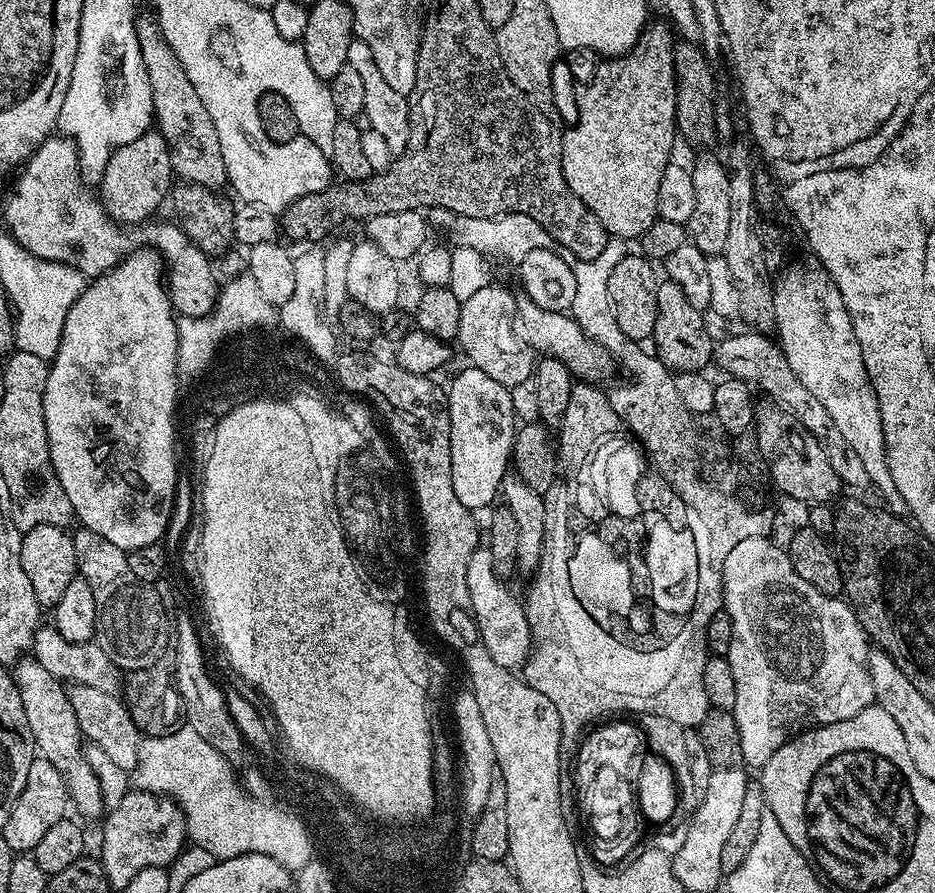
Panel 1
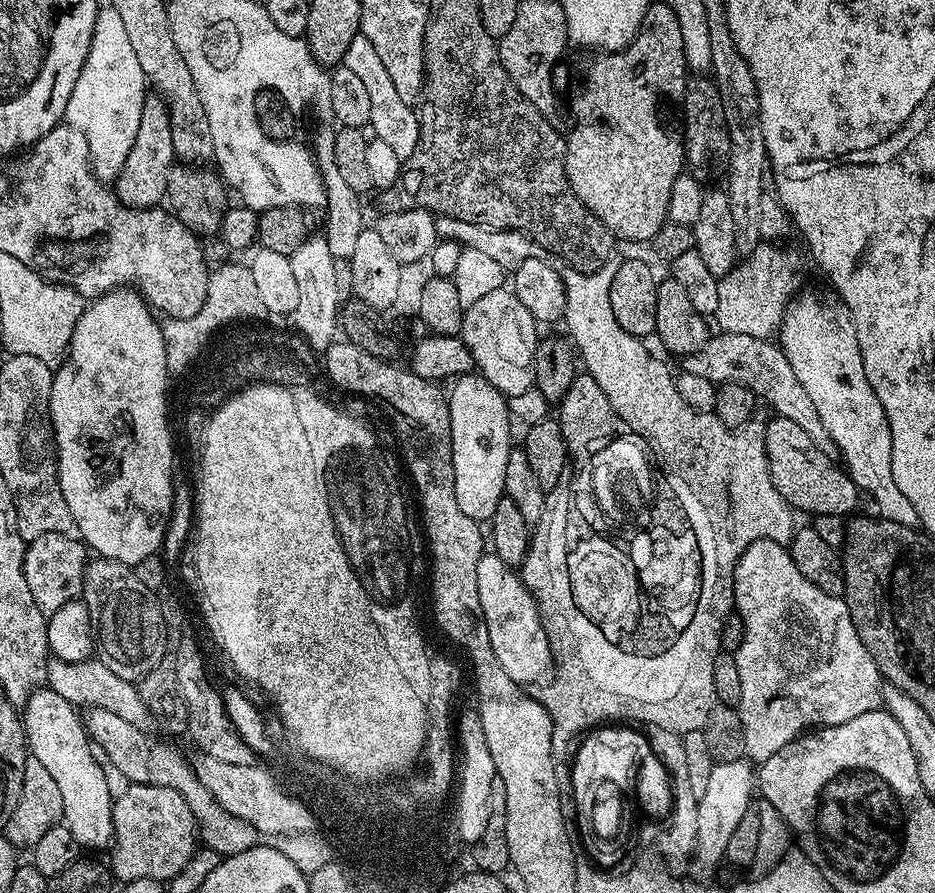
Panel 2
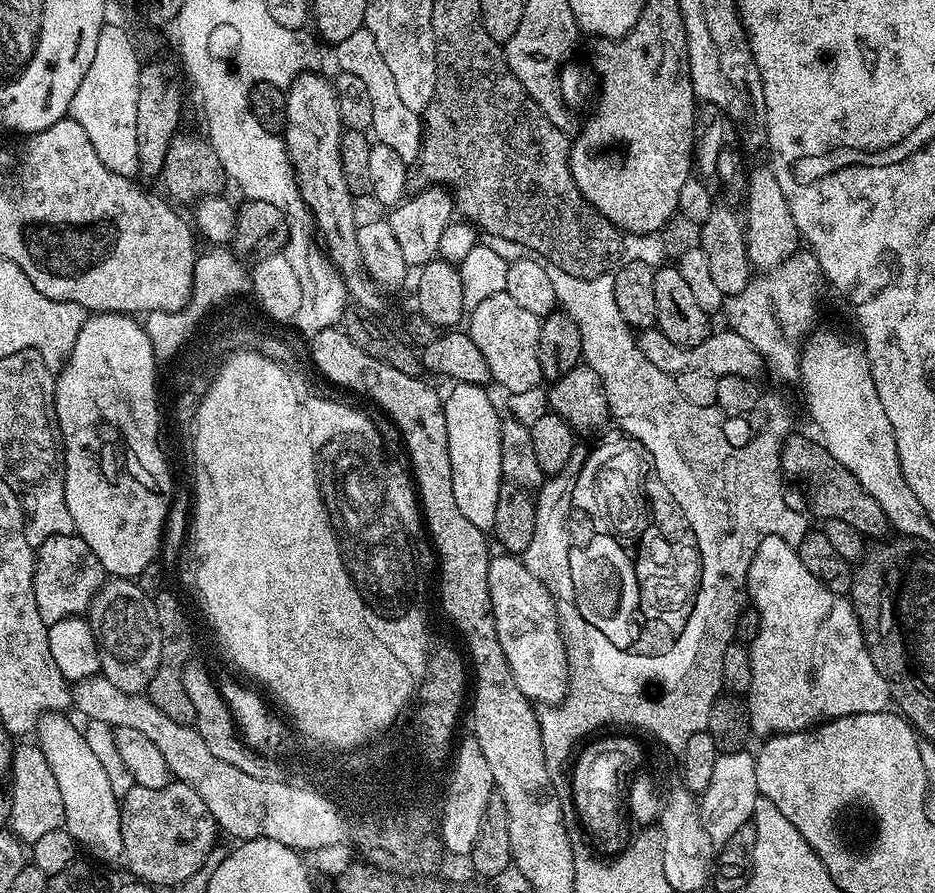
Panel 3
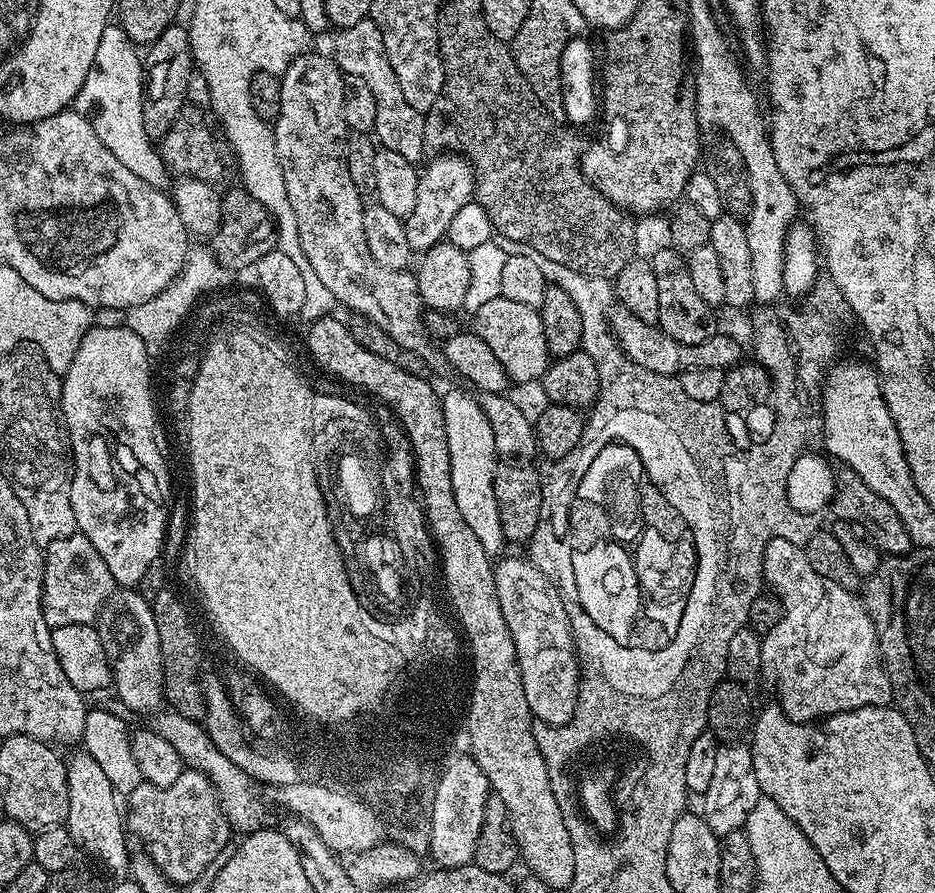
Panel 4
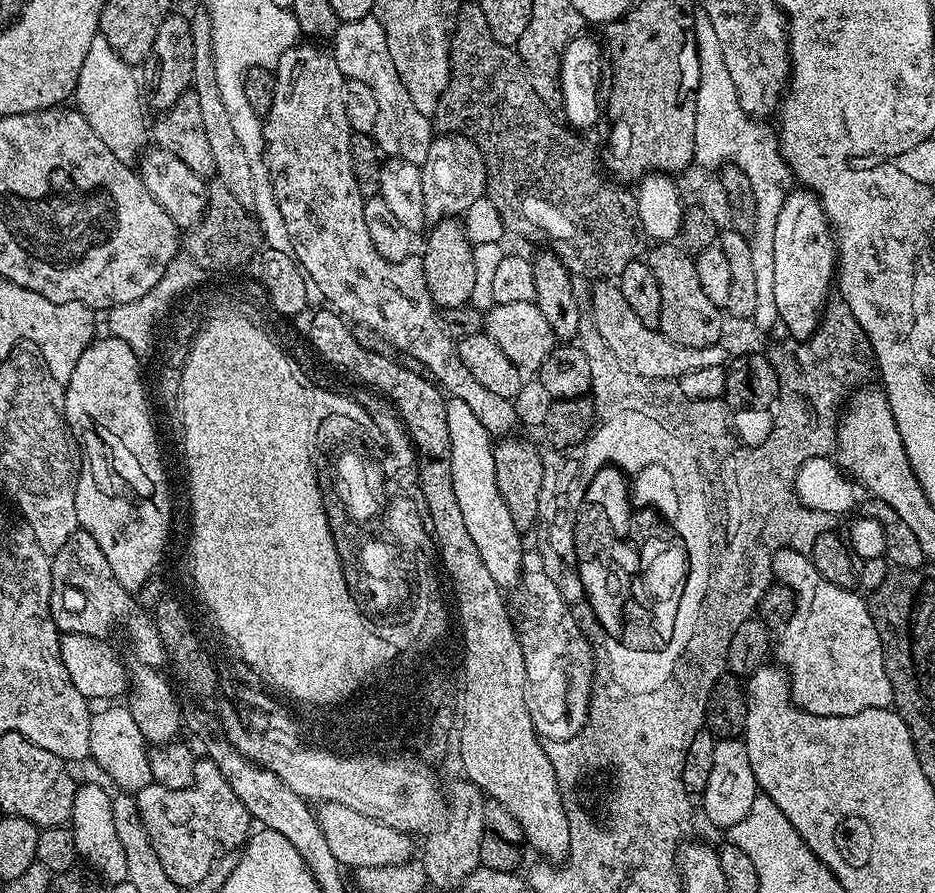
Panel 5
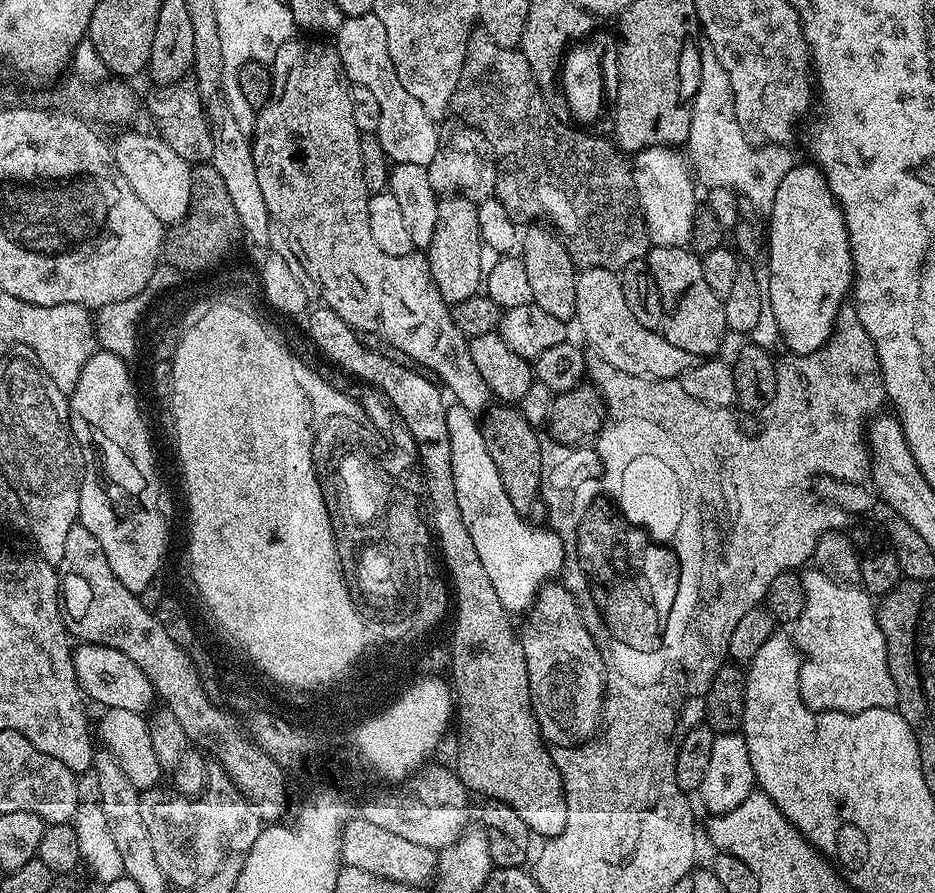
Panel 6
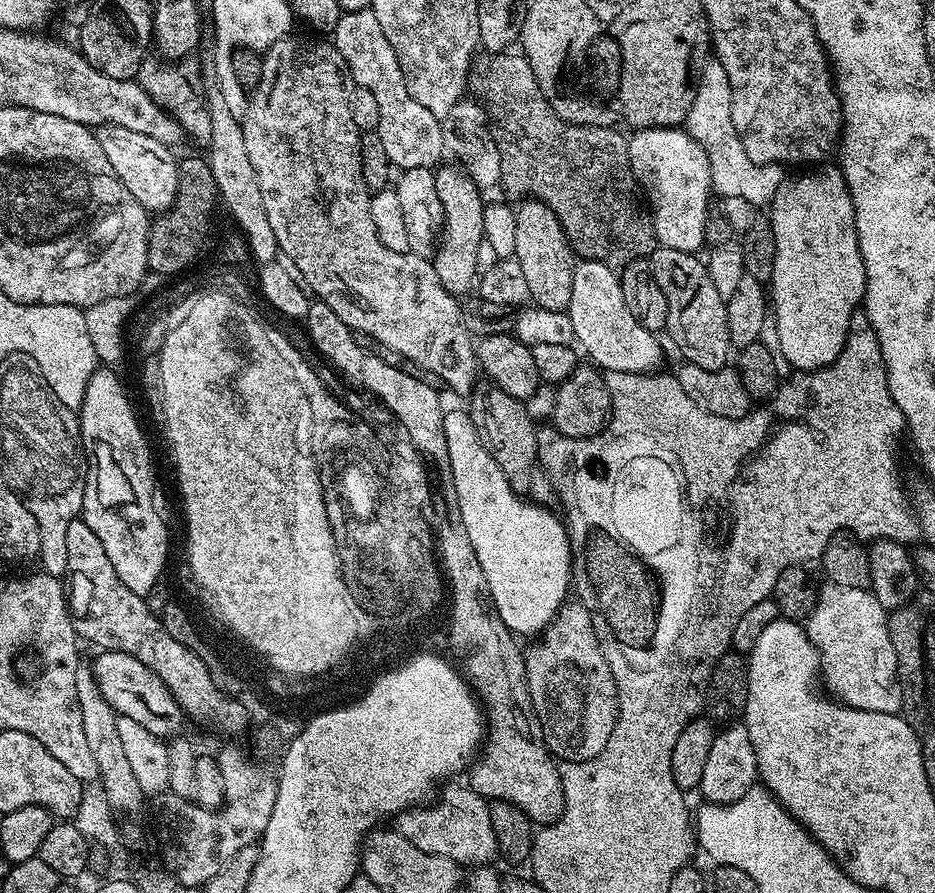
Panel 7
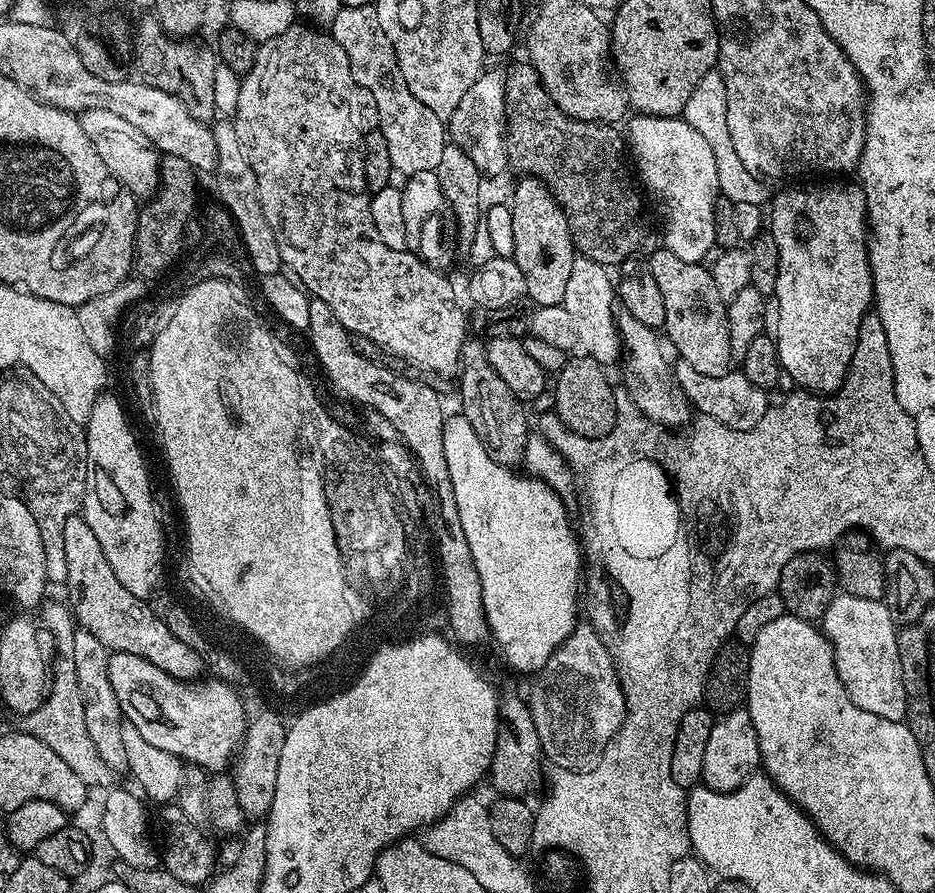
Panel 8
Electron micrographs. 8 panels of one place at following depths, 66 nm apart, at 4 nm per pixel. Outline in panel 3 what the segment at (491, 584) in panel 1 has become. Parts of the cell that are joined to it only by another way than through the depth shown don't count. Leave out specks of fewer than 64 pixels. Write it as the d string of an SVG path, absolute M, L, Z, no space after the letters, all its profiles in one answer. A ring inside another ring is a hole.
M499 555L488 562L488 589L502 654L506 654L510 674L527 700L555 706L568 690L568 659L549 585L534 578L523 559Z

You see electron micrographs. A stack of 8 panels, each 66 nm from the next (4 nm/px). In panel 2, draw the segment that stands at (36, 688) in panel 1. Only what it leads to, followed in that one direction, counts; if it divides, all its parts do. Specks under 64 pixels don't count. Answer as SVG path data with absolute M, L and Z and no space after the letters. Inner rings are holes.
M36 692L29 698L28 705L22 708L24 735L31 759L39 767L50 770L50 778L54 778L54 782L58 782L58 790L62 790L62 820L72 829L77 845L81 849L107 849L114 840L114 799L111 796L110 776L104 773L105 765L96 761L97 753L85 721L76 712L79 712L77 705L56 692Z

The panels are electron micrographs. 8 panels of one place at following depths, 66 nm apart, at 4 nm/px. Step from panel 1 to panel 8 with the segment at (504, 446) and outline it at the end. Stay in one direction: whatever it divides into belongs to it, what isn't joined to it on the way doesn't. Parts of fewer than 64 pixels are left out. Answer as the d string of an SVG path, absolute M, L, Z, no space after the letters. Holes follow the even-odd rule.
M462 414L447 417L444 423L442 446L446 446L446 466L450 466L450 482L454 486L454 494L458 502L458 518L464 527L464 533L470 546L470 554L474 554L474 566L478 570L478 578L482 582L480 598L484 615L492 619L494 634L500 636L505 665L511 671L513 668L516 672L535 674L540 671L542 666L546 666L550 654L554 654L554 650L576 629L578 623L576 599L579 596L581 599L582 596L582 572L579 567L576 569L576 560L578 564L582 556L582 545L578 539L578 532L574 527L573 521L572 524L568 521L568 516L570 516L569 509L565 508L564 503L558 498L558 494L554 494L554 490L550 490L550 486L546 486L546 482L527 474L519 476L519 471L503 468L498 462L494 462L494 458L490 458L490 454L482 446L478 434L474 434L474 426L470 426L470 422Z

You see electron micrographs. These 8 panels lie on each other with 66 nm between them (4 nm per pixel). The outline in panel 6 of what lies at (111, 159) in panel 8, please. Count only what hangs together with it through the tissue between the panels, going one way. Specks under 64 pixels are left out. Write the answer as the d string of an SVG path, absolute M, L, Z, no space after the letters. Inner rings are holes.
M126 132L116 142L113 141L113 160L116 168L138 198L154 216L166 226L171 226L184 217L192 204L192 168L179 158L163 139L151 134Z

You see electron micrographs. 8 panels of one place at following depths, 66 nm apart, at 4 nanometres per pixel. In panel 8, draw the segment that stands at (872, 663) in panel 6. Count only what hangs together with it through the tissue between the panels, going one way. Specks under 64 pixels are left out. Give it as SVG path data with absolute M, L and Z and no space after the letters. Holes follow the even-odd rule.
M841 591L830 602L822 621L822 631L832 643L834 666L838 670L838 678L850 694L850 702L870 714L878 714L878 718L890 718L903 721L908 714L908 691L904 685L902 662L898 654L898 625L893 620L888 605L883 600L858 598L854 594Z

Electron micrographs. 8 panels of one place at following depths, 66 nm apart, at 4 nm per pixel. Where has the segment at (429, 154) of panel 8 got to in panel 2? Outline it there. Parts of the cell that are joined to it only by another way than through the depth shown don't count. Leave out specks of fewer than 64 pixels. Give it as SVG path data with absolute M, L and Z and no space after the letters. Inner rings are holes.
M363 34L356 36L354 42L346 50L342 61L343 67L354 70L362 82L366 82L366 90L370 94L370 128L373 128L375 139L386 142L400 161L406 161L410 154L416 152L420 137L420 117L417 109L409 101L394 90L394 82L390 82L390 74L386 74L386 66L382 66L382 58L378 58L378 50L374 50L374 42Z

